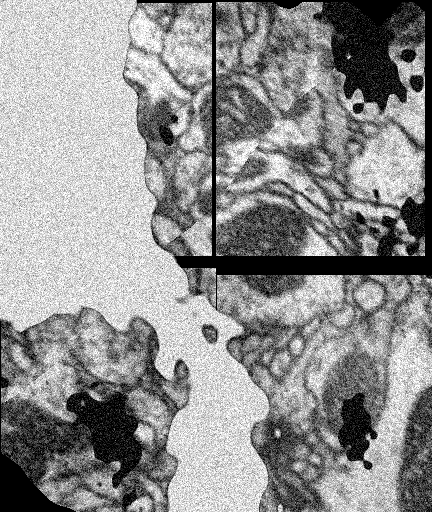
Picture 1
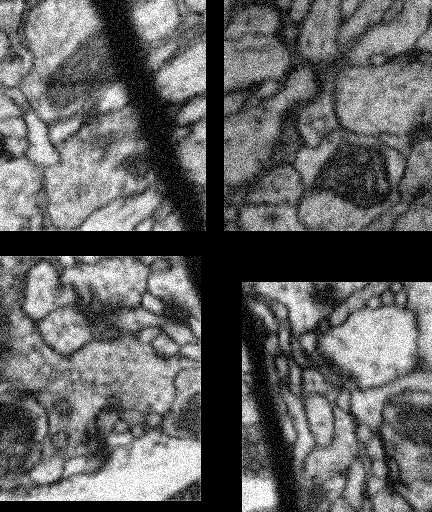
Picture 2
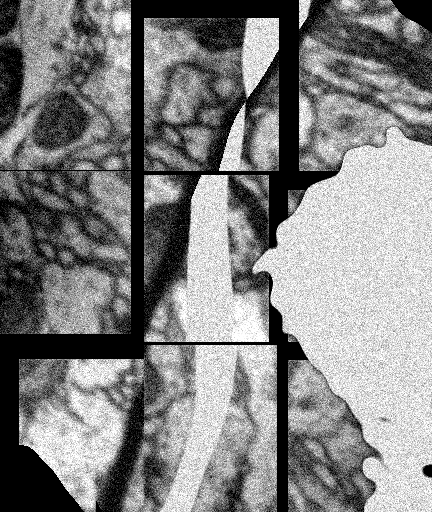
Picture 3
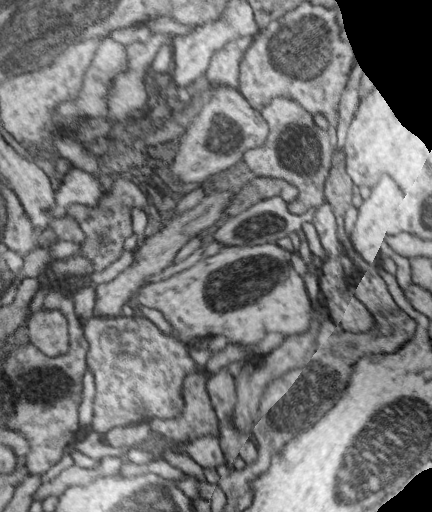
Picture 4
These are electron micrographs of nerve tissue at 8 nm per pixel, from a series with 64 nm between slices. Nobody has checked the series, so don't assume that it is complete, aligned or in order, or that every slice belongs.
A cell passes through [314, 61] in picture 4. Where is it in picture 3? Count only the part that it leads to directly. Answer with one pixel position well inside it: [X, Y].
[208, 479]

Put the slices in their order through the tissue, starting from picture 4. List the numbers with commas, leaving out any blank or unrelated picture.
4, 1, 2, 3

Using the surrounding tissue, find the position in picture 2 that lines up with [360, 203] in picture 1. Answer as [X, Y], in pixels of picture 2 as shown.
[334, 353]

